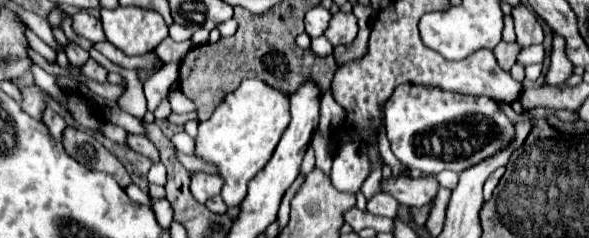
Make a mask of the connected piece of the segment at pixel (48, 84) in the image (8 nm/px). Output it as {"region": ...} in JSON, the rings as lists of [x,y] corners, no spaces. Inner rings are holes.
{"region":[[[32,65],[30,71],[34,76],[34,80],[37,86],[39,86],[42,90],[49,93],[54,99],[60,102],[66,101],[66,93],[58,88],[56,84],[56,79],[53,76],[50,76],[44,70],[40,70],[39,66]]]}

